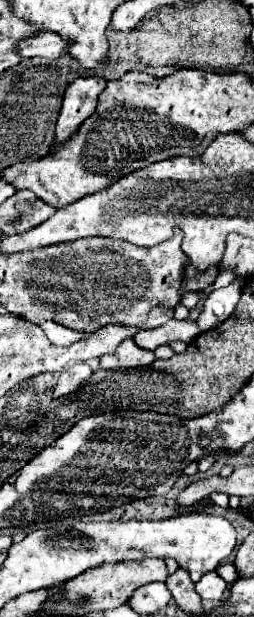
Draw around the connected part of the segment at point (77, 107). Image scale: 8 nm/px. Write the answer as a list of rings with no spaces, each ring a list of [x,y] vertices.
[[[91,75],[91,77],[77,77],[73,83],[69,83],[65,95],[63,95],[63,107],[57,119],[57,135],[55,143],[51,145],[51,151],[61,145],[73,131],[79,127],[81,121],[85,121],[89,115],[93,115],[97,107],[97,97],[105,89],[105,79]]]

